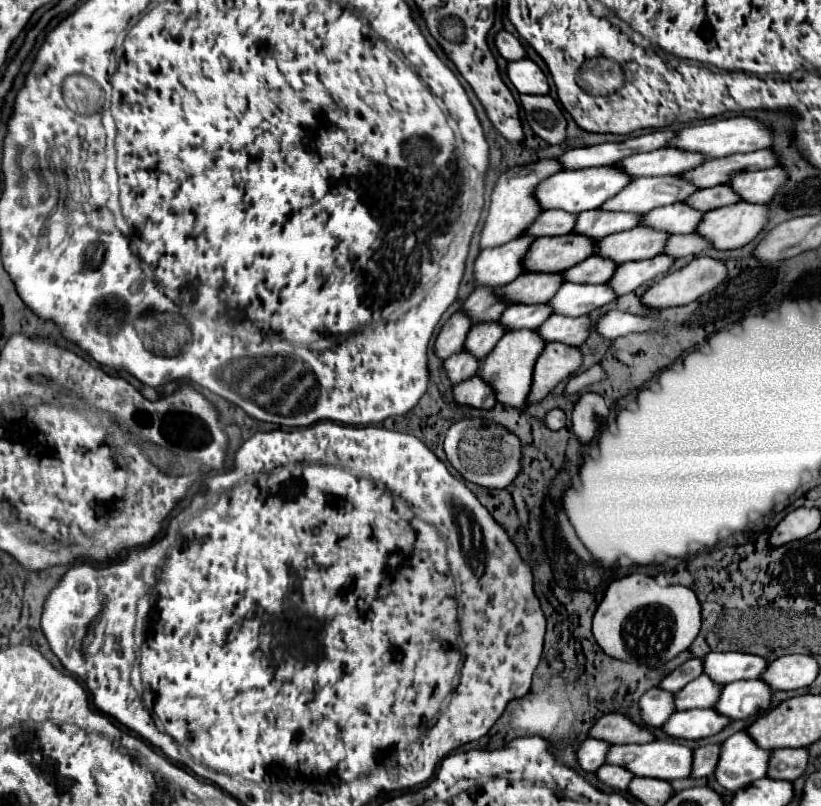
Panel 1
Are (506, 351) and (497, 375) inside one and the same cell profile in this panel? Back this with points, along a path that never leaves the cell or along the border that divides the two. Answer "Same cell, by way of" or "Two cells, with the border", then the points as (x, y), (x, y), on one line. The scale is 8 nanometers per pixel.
Same cell, by way of (504, 366)

